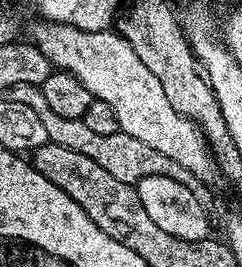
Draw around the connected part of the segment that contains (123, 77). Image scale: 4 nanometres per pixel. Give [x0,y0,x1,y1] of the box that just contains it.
[28,20,220,184]

